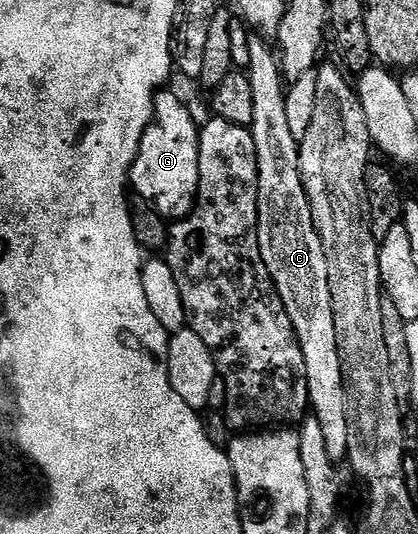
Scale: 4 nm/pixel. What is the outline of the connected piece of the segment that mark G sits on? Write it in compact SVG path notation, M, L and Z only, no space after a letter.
M162 90L157 93L157 100L153 103L153 122L143 134L141 149L133 163L133 169L129 171L129 181L132 191L141 195L140 199L145 202L151 201L151 207L166 221L176 222L183 220L193 212L197 204L197 193L201 174L199 172L199 146L201 134L199 120L189 113L189 108L170 90Z

